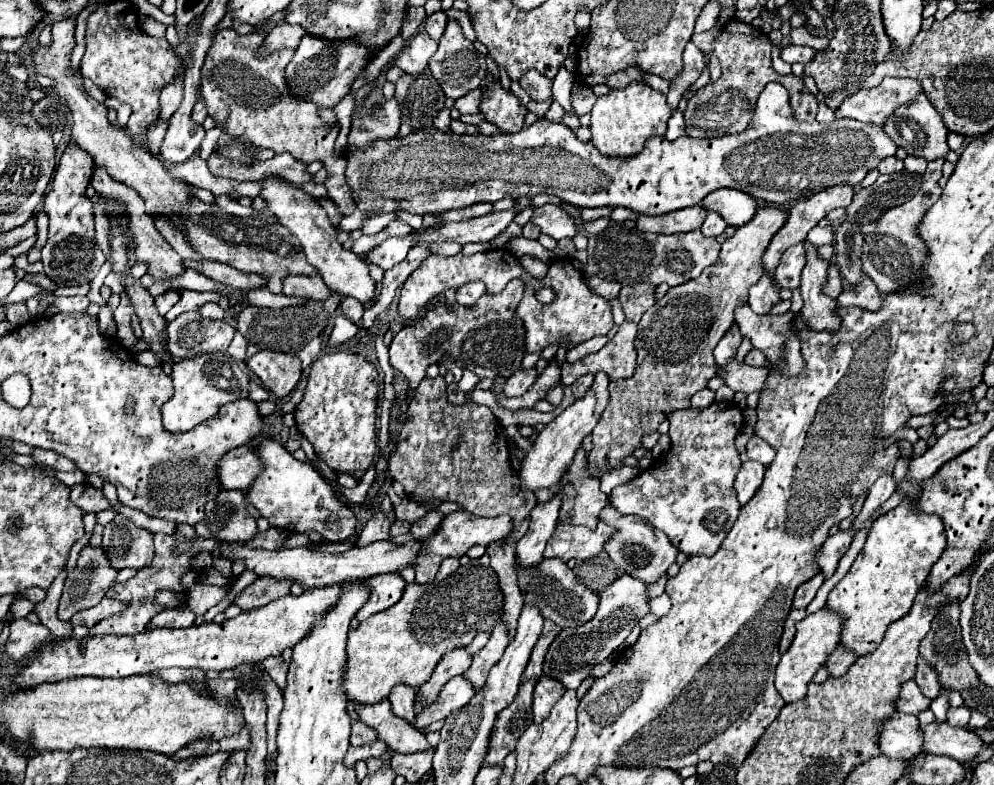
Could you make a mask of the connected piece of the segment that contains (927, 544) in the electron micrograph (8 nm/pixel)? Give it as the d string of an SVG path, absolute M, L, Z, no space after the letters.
M913 497L873 521L865 547L857 555L849 573L829 593L827 609L843 619L839 645L863 657L879 647L889 623L901 619L911 609L919 589L923 589L931 565L945 549L945 529L935 515L911 513Z

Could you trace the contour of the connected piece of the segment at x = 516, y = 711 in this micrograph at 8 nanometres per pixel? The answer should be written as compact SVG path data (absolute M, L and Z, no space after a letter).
M527 681L519 687L515 701L499 711L495 725L489 735L489 751L483 759L483 765L501 765L507 753L511 753L523 735L523 729L531 725L531 695L535 681Z

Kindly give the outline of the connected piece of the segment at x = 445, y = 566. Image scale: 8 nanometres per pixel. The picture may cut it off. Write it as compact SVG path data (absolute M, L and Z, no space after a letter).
M447 557L447 559L441 563L439 571L437 571L437 581L445 579L447 575L451 575L451 573L453 573L457 567L459 567L459 561L457 561L455 557Z

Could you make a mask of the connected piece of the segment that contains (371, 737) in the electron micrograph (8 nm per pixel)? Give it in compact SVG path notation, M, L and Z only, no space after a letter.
M353 721L353 731L351 731L351 743L353 745L361 745L361 743L369 743L369 741L375 741L377 739L377 733L365 725L363 721Z

